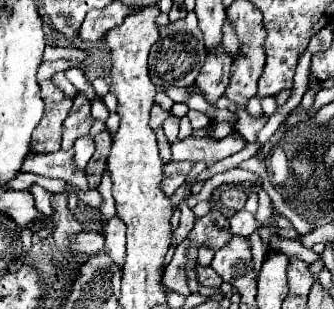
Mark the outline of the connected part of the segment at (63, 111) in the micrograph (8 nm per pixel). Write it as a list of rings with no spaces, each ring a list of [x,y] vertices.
[[[50,79],[40,85],[40,93],[46,103],[46,111],[42,121],[32,133],[30,147],[40,153],[58,151],[62,141],[62,131],[64,131],[64,119],[72,109],[72,99],[66,97]]]

